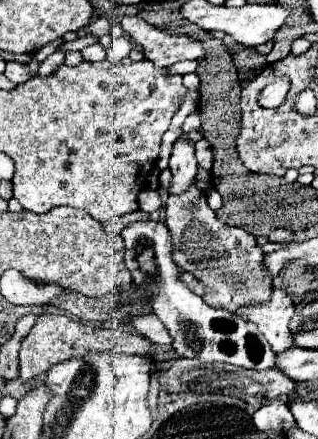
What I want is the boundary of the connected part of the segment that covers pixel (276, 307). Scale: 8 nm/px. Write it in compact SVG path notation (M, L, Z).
M272 289L272 295L264 303L250 303L234 311L236 317L252 321L258 325L260 333L266 337L274 353L294 347L288 321L294 313L294 301L284 289Z

